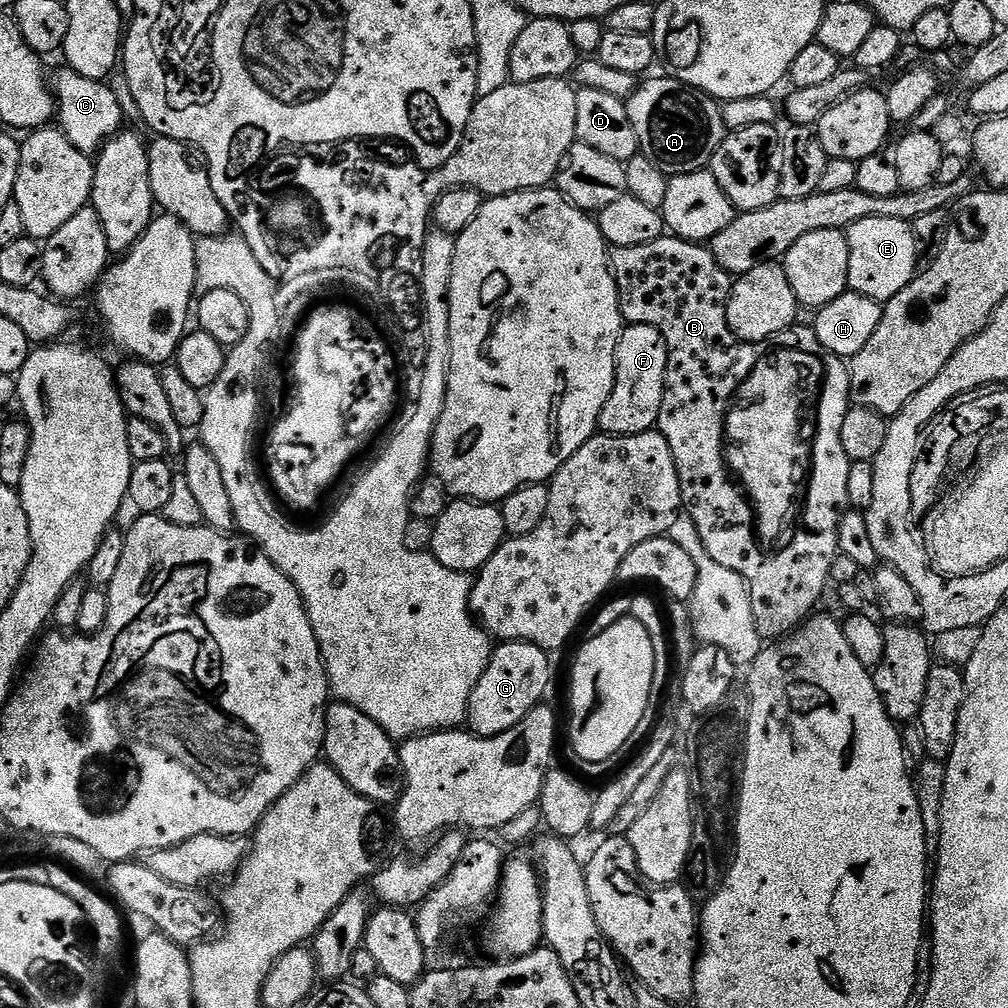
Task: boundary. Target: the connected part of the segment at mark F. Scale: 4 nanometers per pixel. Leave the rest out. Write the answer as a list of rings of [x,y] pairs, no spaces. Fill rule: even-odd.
[[[630,324],[621,331],[616,347],[614,390],[600,415],[599,431],[605,436],[637,436],[656,428],[662,410],[668,347],[666,338],[654,326]]]

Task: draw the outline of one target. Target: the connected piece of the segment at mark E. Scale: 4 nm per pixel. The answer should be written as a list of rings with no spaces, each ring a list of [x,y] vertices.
[[[862,218],[846,229],[850,246],[850,274],[848,287],[851,291],[862,294],[871,300],[886,302],[898,294],[898,290],[906,290],[910,281],[918,275],[918,253],[916,235],[912,232],[909,221],[898,218]]]

